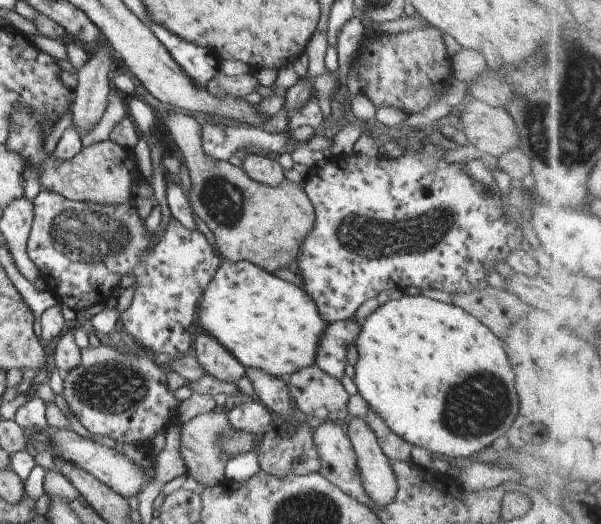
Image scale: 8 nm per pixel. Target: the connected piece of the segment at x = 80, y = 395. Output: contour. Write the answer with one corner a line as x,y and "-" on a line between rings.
99,344
80,350
79,366
62,374
63,400
79,424
93,436
108,436
115,442
142,446
174,421
179,403
165,386
165,367
157,366
150,354
127,354

